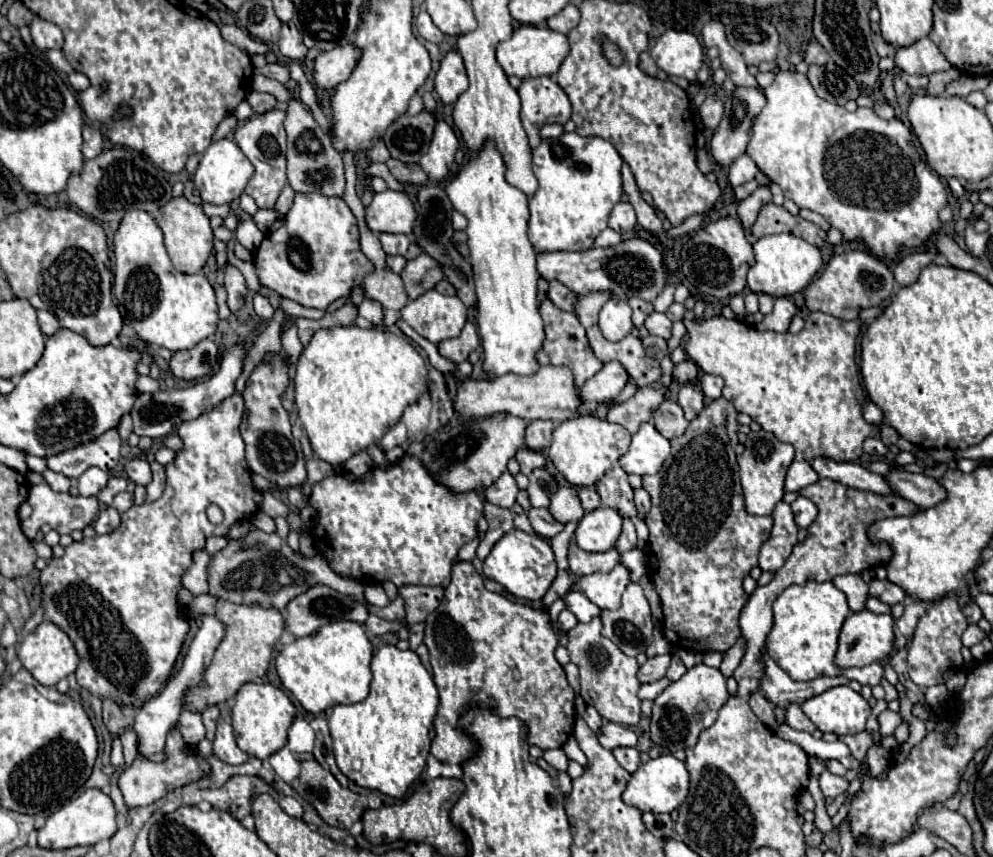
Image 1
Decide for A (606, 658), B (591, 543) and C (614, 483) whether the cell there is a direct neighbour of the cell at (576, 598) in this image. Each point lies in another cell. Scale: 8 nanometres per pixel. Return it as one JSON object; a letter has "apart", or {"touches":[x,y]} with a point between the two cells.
{"A":{"touches":[589,621]},"B":"apart","C":"apart"}

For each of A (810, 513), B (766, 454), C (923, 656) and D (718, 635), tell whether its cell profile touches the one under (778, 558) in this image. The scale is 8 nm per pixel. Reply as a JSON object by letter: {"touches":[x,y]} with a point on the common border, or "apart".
{"A":{"touches":[794,516]},"B":{"touches":[775,505]},"C":"apart","D":{"touches":[766,540]}}

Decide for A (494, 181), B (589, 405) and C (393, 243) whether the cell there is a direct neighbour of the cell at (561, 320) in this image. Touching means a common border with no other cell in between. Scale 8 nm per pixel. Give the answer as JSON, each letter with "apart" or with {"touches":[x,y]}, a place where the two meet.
{"A":{"touches":[543,323]},"B":{"touches":[592,376]},"C":"apart"}

